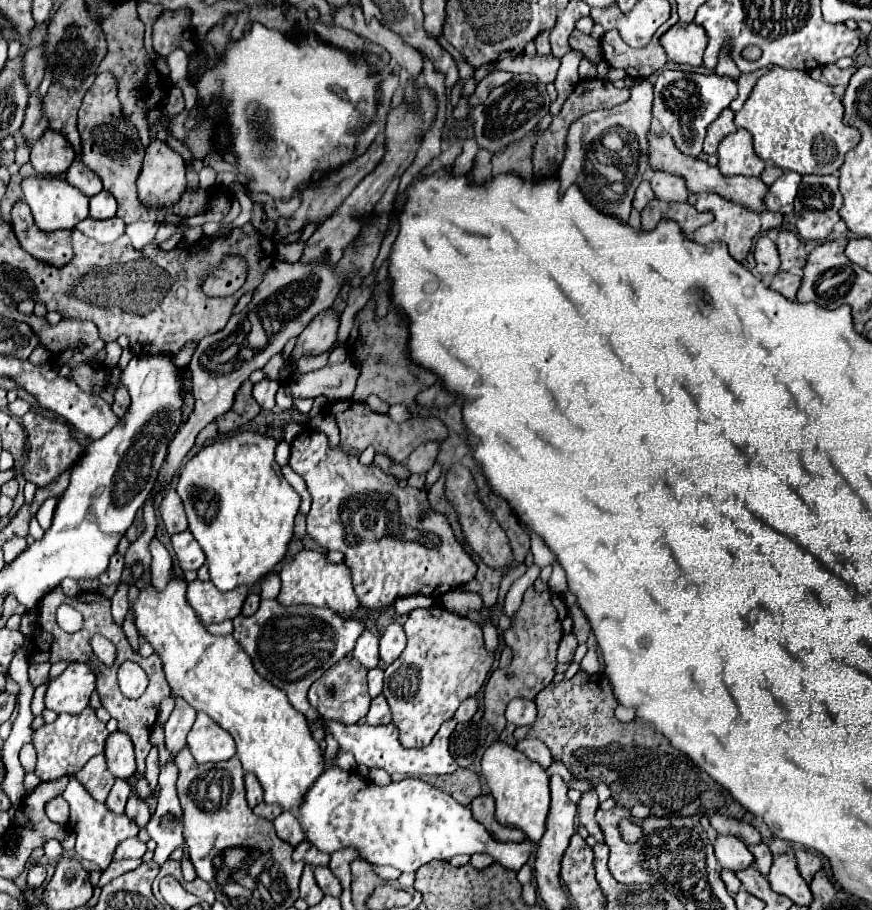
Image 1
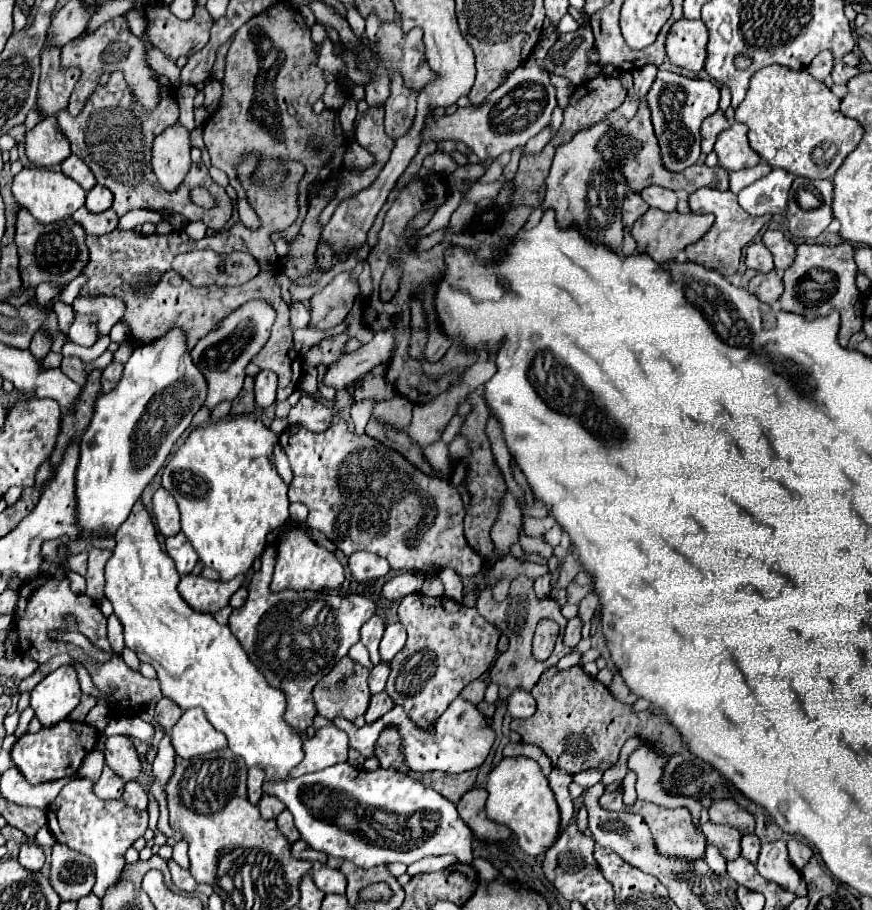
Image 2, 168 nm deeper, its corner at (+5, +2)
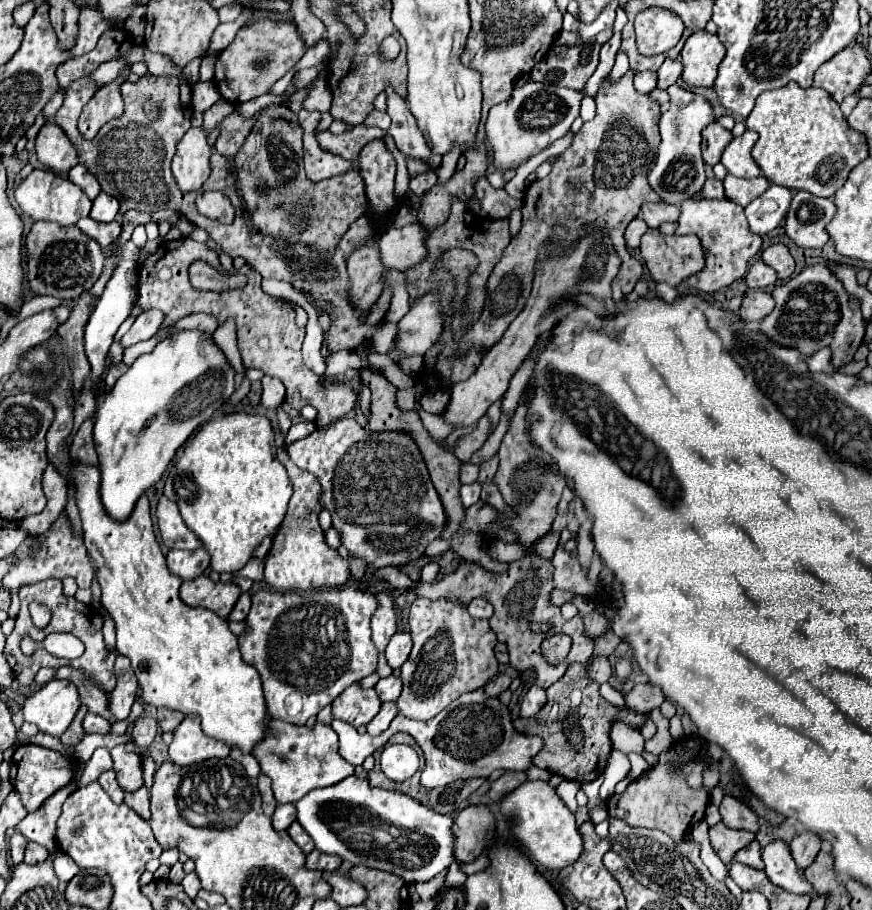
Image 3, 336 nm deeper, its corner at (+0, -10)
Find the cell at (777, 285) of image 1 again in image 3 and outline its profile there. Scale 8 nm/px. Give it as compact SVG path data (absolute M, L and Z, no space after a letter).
M754 289L754 291L746 293L744 303L740 307L740 315L746 321L762 321L762 317L766 317L766 313L770 313L772 309L774 309L772 293Z

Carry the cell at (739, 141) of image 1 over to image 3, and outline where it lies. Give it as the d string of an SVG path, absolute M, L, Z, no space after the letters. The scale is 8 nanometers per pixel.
M746 131L744 135L734 137L734 141L724 149L722 165L728 169L730 175L744 177L744 179L760 175L760 167L750 155L756 139L758 139L756 131Z

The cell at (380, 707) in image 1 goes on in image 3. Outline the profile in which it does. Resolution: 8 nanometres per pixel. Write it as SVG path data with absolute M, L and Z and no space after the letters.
M382 703L382 709L378 711L378 715L366 725L370 735L380 735L382 731L388 729L388 725L392 723L392 719L398 715L398 707L396 703Z

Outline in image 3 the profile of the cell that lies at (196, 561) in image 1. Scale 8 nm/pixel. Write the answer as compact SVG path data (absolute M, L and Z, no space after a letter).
M204 549L168 553L168 569L184 581L200 577L208 565L210 565L210 557Z

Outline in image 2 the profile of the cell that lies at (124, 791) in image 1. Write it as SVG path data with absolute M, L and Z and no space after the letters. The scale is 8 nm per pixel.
M105 765L99 781L95 783L95 793L97 793L97 797L101 797L101 799L121 799L123 785L125 785L125 781L123 781L121 777L117 777L117 775Z

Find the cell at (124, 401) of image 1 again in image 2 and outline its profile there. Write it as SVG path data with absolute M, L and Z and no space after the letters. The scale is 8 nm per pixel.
M111 361L111 363L101 371L101 387L103 387L103 391L115 389L117 381L121 379L121 373L123 373L123 363Z

